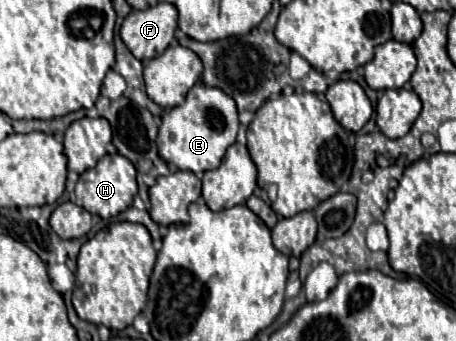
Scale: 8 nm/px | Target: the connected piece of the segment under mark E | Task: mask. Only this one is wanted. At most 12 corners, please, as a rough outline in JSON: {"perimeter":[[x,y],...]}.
{"perimeter":[[198,82],[162,114],[158,154],[178,170],[220,166],[236,102]]}

